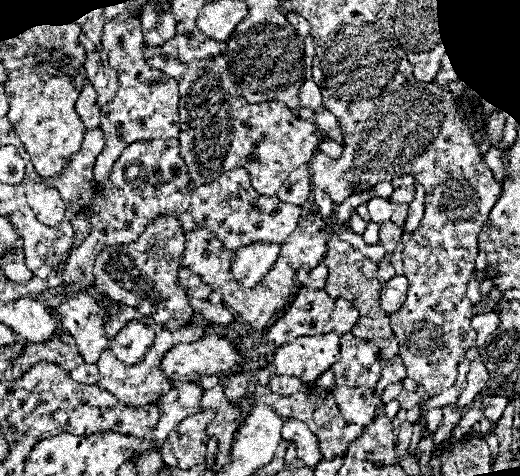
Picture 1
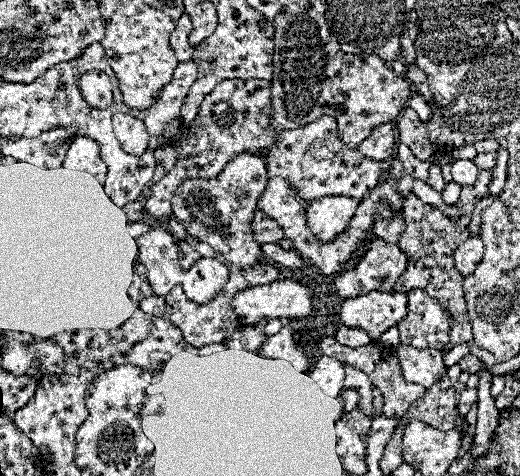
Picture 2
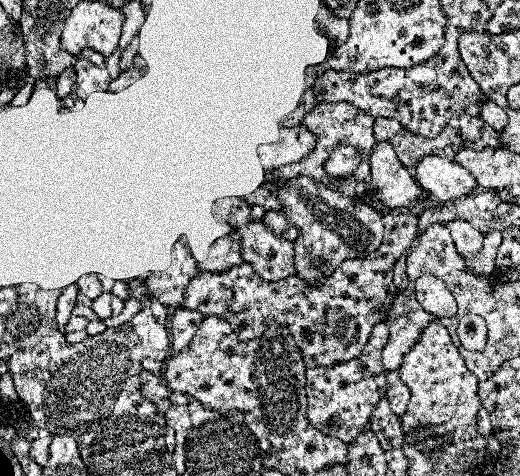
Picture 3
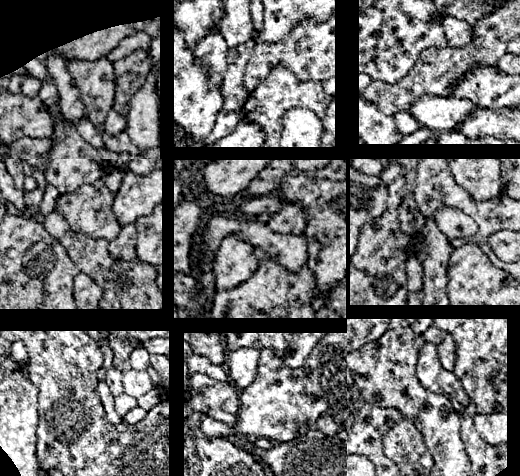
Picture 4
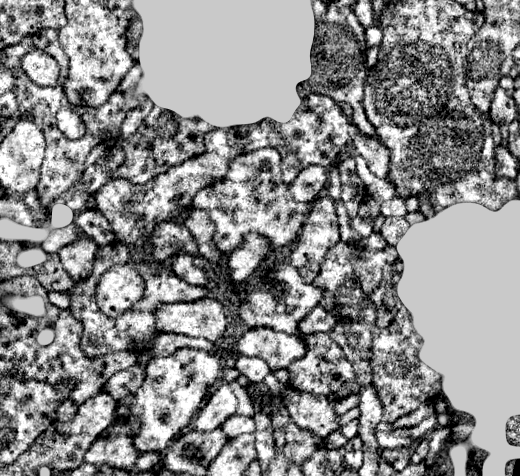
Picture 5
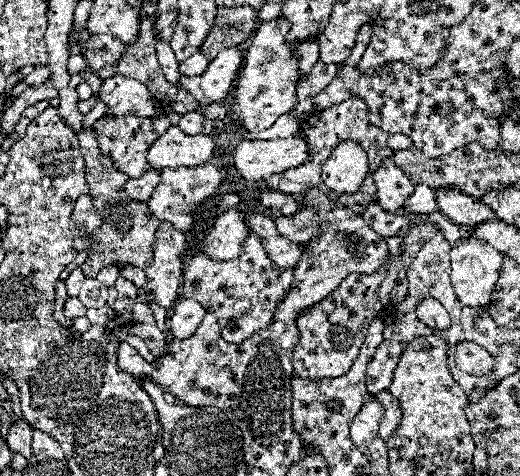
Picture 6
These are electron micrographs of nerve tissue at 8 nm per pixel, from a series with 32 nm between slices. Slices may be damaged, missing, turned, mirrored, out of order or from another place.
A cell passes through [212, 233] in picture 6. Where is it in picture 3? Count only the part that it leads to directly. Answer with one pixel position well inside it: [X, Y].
[222, 252]

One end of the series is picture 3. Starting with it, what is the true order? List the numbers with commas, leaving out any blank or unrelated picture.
3, 1, 2, 4, 6, 5

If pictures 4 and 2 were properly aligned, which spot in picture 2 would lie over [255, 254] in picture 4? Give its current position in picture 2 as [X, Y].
[307, 215]

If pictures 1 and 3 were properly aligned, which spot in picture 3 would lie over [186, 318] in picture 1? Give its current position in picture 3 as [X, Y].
[289, 189]

